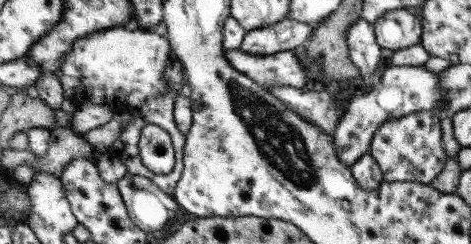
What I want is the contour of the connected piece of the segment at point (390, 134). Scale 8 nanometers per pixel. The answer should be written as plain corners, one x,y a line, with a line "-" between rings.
416,111
400,120
385,121
376,131
369,153
380,164
385,181
429,184
448,159
441,144
439,118
430,111

